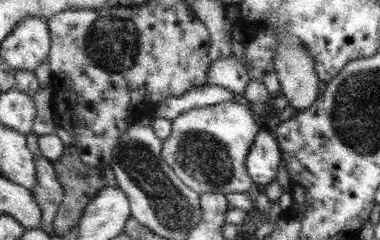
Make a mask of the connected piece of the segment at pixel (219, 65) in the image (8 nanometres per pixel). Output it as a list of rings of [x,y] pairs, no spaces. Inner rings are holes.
[[[237,57],[218,59],[211,64],[209,81],[206,84],[218,85],[242,98],[249,85],[250,73],[237,60]]]

